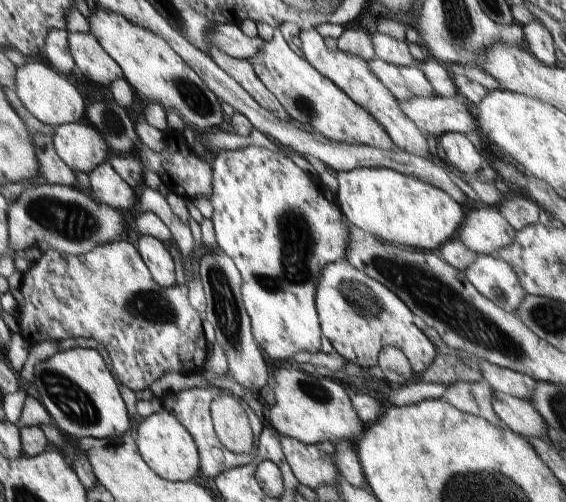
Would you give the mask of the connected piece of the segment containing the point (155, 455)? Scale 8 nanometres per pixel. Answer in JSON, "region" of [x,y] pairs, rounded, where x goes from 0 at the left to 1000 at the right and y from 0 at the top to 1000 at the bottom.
{"region":[[[295,819],[260,827],[242,847],[239,886],[242,886],[242,902],[260,922],[260,930],[295,958],[306,958],[306,962],[337,958],[337,950],[348,946],[348,938],[352,938],[352,898],[341,882],[337,863]]]}

